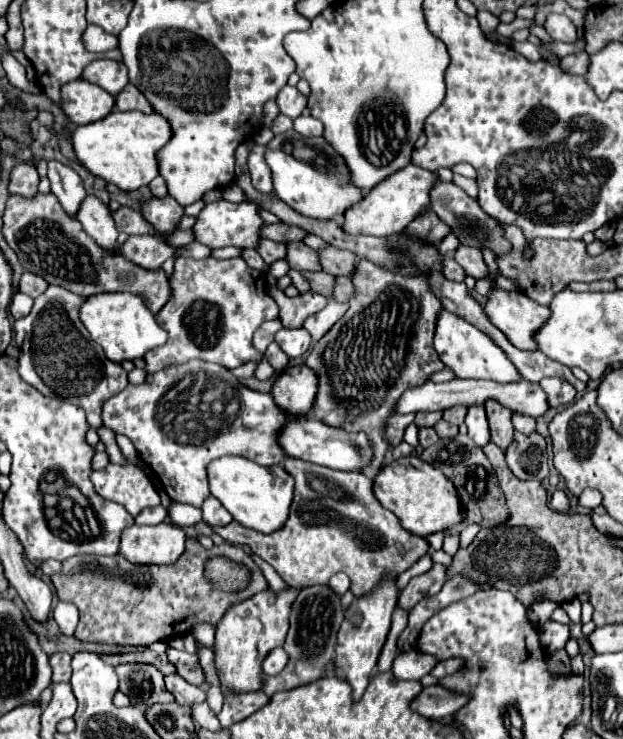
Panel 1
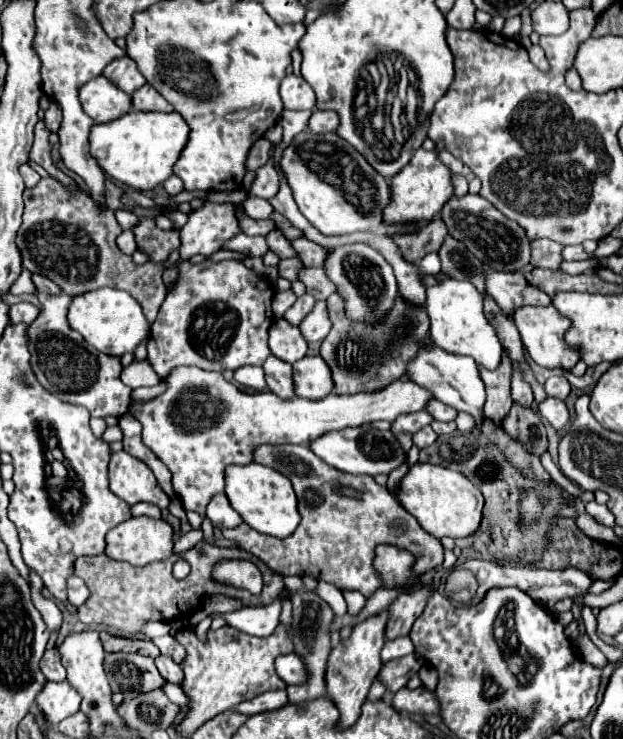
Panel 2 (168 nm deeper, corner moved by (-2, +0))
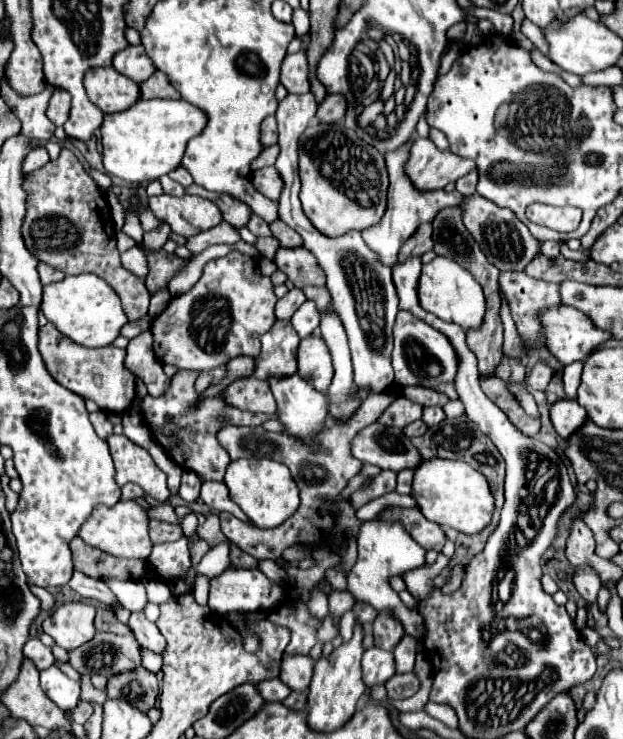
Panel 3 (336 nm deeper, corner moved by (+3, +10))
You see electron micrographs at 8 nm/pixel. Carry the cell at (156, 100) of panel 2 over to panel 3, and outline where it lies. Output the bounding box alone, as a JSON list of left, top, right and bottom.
[139,71,179,99]

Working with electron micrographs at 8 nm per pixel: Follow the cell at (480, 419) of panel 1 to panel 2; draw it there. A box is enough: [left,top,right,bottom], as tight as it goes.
[406,343,484,425]

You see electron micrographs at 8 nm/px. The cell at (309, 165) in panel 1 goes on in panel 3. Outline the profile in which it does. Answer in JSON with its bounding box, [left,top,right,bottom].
[299,123,387,237]

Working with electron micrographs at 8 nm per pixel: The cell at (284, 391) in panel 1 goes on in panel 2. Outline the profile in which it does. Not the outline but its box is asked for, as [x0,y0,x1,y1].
[292,355,334,399]

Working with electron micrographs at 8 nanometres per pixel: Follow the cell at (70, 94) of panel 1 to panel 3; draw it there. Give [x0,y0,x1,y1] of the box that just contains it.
[85,67,139,113]

